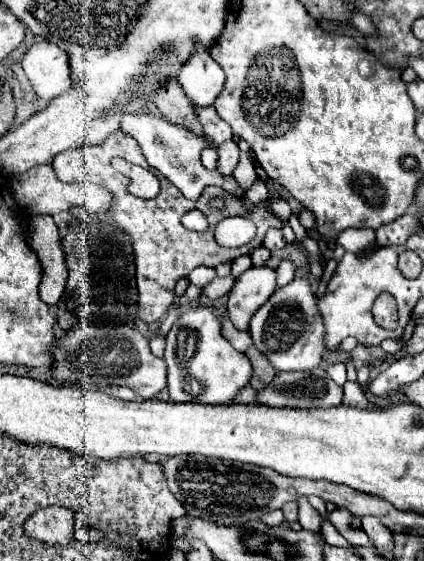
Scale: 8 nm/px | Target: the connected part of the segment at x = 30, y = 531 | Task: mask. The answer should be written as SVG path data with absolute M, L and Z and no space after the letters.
M46 507L36 511L24 523L24 533L46 545L70 545L74 541L74 521L68 519L70 509Z

